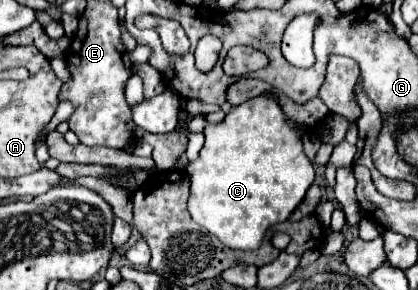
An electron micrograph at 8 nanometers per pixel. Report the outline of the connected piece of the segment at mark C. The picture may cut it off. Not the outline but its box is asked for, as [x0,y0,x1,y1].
[186,96,314,250]

